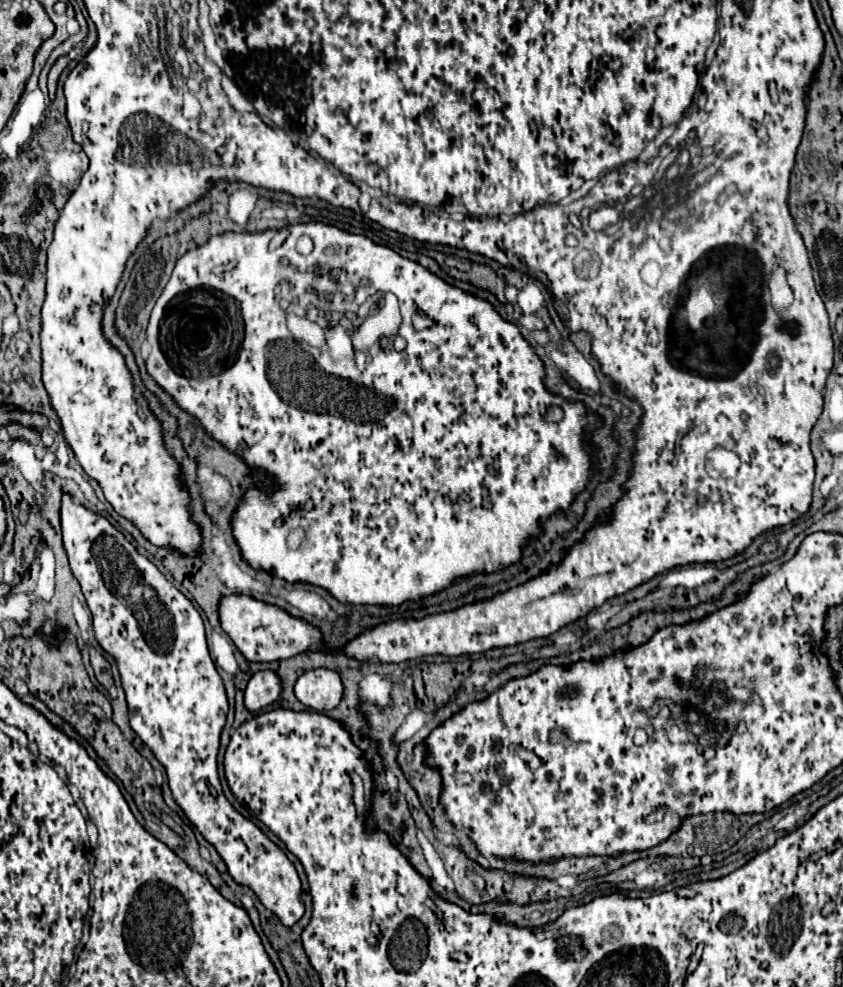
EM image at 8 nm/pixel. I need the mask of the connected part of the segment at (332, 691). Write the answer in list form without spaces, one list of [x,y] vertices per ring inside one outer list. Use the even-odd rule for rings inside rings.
[[[318,668],[304,672],[296,682],[296,698],[318,712],[332,710],[342,698],[342,682],[338,672]]]

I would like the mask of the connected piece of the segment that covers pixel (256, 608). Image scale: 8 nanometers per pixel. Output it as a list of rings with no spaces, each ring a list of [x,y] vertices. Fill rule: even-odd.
[[[248,594],[222,596],[218,606],[218,616],[222,630],[230,636],[236,648],[250,662],[274,662],[282,658],[292,658],[308,650],[326,650],[320,628],[308,624],[304,618],[294,618],[280,606],[256,600]]]

